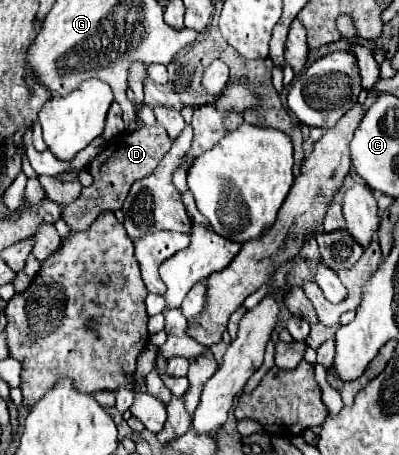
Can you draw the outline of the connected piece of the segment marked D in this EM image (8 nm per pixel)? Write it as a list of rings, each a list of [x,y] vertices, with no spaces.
[[[162,125],[144,127],[136,133],[126,133],[106,145],[106,149],[88,165],[88,173],[94,177],[94,183],[82,189],[80,197],[62,207],[62,219],[72,231],[86,231],[94,219],[104,211],[118,211],[136,179],[148,177],[160,163],[160,159],[170,151],[170,139]]]

